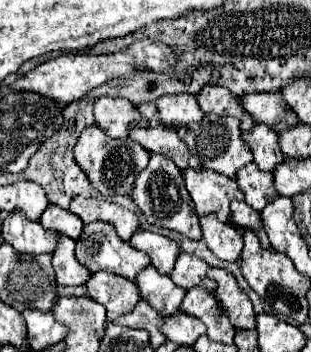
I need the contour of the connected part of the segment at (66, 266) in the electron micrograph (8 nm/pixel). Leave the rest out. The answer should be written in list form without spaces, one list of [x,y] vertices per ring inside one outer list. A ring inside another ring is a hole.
[[[59,235],[53,251],[53,269],[59,285],[85,285],[91,277],[87,267],[75,259],[75,241],[67,235]]]

